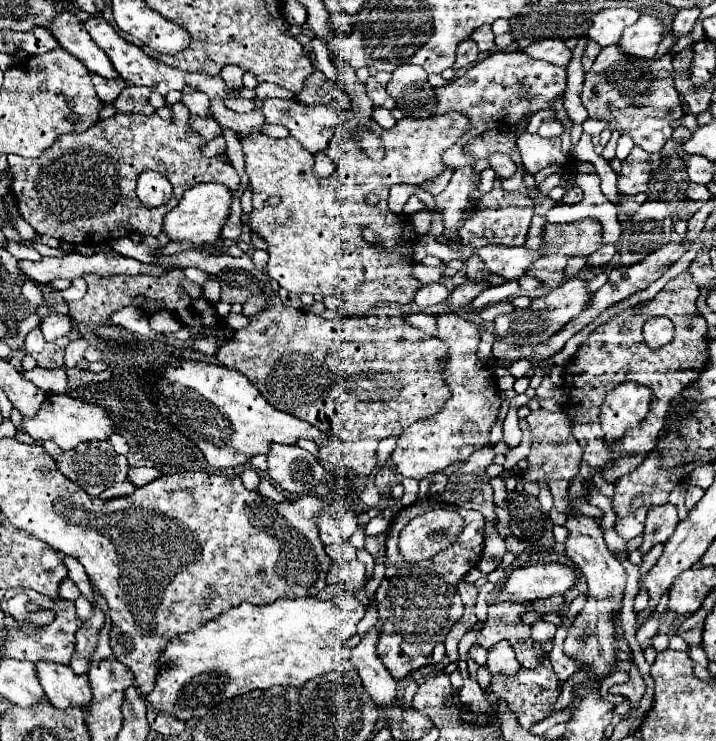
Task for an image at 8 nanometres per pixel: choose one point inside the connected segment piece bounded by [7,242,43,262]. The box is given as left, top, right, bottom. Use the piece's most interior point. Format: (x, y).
(20, 252)

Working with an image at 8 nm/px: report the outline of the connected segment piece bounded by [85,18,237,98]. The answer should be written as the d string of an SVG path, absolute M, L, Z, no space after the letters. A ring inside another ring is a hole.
M85 20L85 28L87 32L91 34L91 38L97 42L97 46L101 50L105 50L105 54L111 58L115 70L131 84L135 86L147 86L151 88L153 92L159 92L159 94L169 94L171 90L181 90L185 84L191 84L191 86L197 86L197 90L205 92L209 98L215 98L215 96L221 96L221 98L231 98L235 96L237 92L231 92L225 88L223 80L219 76L209 76L209 74L189 74L189 72L183 72L183 70L177 70L177 68L171 68L167 64L159 64L155 58L147 56L141 48L137 48L135 44L123 40L111 26L107 20Z

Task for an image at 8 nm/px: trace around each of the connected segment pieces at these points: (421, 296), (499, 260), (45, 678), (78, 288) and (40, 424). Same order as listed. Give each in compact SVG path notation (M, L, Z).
M427 284L427 286L421 286L415 292L415 298L413 300L421 308L427 308L427 306L433 306L433 304L443 302L447 296L449 296L449 290L443 284Z
M491 244L481 248L481 258L491 274L511 280L511 278L523 276L527 266L533 264L533 260L537 260L539 256L543 256L543 250L545 250L545 244L541 244L535 250L527 250L525 246Z
M41 662L37 664L39 682L49 698L49 702L59 708L83 708L87 712L87 704L91 704L91 684L89 676L77 676L69 666Z
M76 278L72 280L69 288L61 292L62 297L71 302L74 300L80 300L87 293L87 284L83 278Z
M51 394L49 398L45 398L39 408L39 414L23 416L21 430L33 436L33 440L41 440L41 442L51 440L63 450L71 450L79 442L87 442L87 440L105 440L109 434L117 432L113 418L101 406L75 400L67 394Z

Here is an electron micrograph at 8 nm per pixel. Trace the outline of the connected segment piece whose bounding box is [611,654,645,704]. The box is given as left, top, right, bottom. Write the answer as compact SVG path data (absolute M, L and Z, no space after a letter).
M629 654L627 662L631 664L631 668L629 668L629 682L627 682L627 684L617 684L617 686L613 686L611 692L619 692L619 694L627 696L631 704L637 704L639 698L641 698L643 692L645 692L645 682L643 682L643 678L641 678L641 674L639 674L639 668L637 668L635 662L633 662L633 654Z

